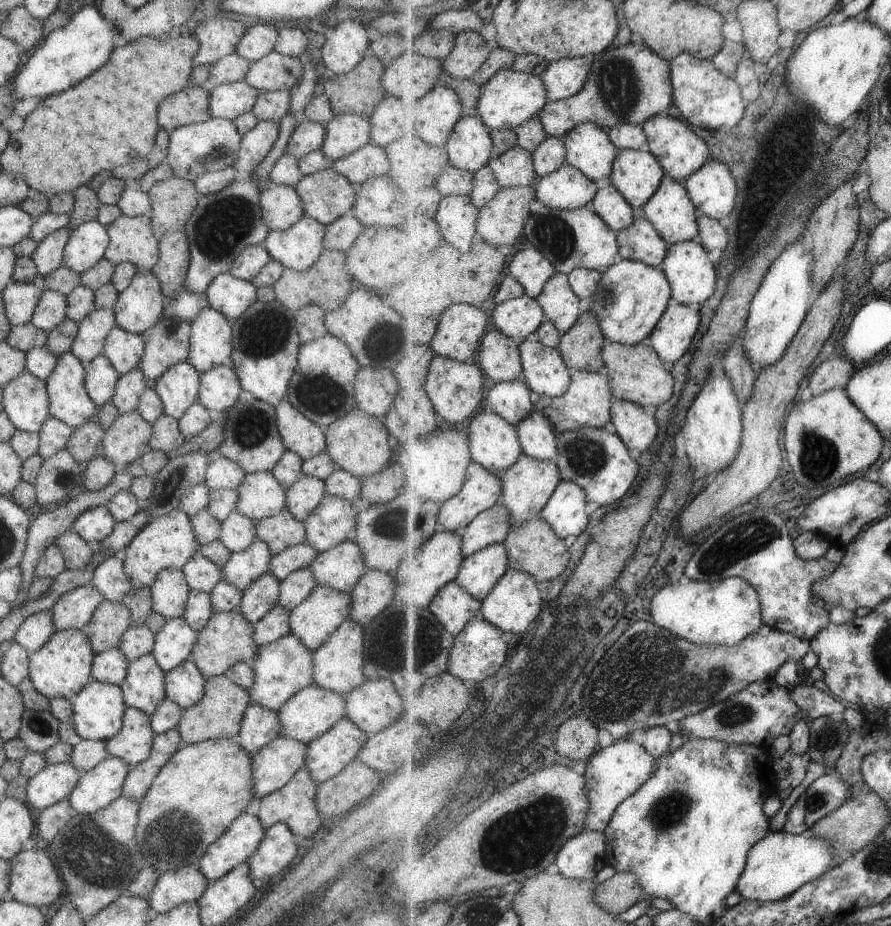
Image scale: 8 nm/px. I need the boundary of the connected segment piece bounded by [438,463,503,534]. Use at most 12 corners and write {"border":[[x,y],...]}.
{"border":[[481,464],[442,504],[443,530],[459,533],[501,503],[503,480]]}

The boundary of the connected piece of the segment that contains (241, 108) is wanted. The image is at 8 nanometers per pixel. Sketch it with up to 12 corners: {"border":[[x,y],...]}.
{"border":[[243,80],[208,91],[209,116],[233,121],[258,92]]}

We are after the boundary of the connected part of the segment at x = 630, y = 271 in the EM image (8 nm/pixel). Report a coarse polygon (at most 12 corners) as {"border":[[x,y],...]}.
{"border":[[619,260],[589,311],[606,340],[644,343],[673,300],[658,267]]}

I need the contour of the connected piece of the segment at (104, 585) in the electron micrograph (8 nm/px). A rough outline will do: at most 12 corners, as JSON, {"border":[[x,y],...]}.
{"border":[[120,555],[93,570],[90,584],[104,600],[120,603],[131,590]]}

